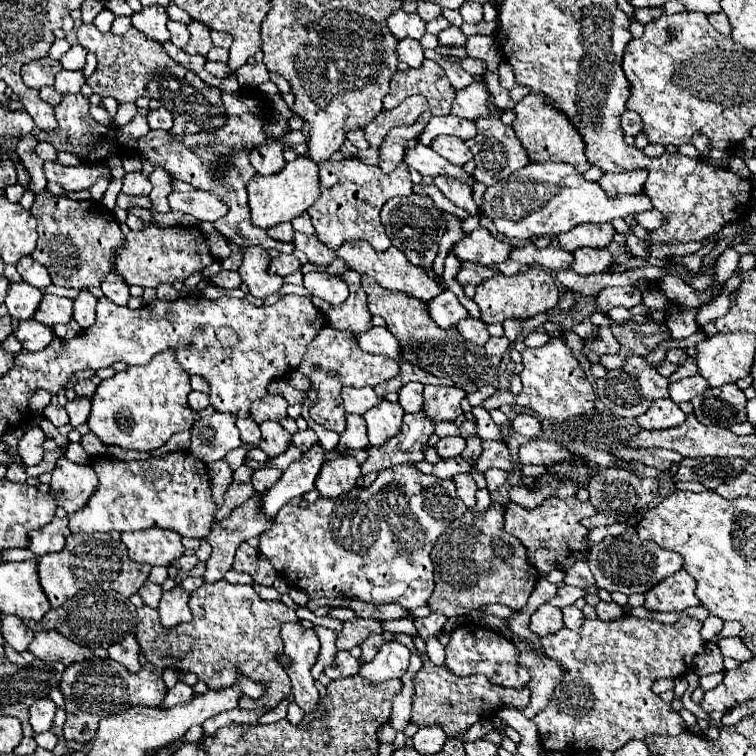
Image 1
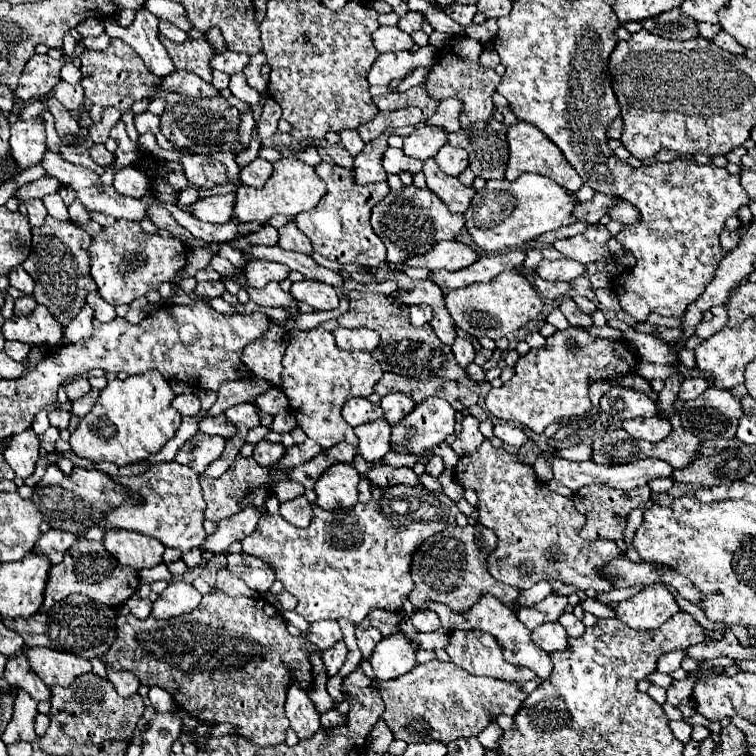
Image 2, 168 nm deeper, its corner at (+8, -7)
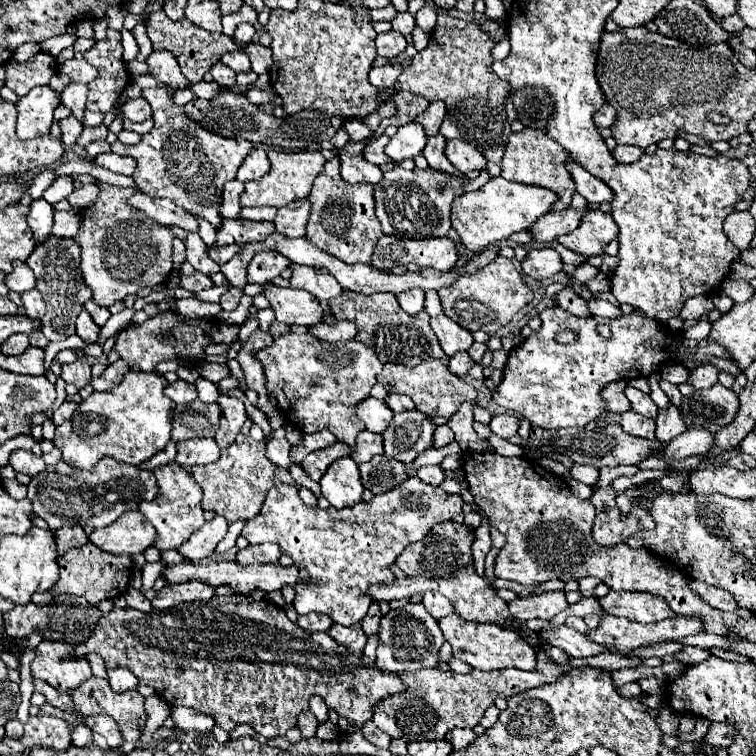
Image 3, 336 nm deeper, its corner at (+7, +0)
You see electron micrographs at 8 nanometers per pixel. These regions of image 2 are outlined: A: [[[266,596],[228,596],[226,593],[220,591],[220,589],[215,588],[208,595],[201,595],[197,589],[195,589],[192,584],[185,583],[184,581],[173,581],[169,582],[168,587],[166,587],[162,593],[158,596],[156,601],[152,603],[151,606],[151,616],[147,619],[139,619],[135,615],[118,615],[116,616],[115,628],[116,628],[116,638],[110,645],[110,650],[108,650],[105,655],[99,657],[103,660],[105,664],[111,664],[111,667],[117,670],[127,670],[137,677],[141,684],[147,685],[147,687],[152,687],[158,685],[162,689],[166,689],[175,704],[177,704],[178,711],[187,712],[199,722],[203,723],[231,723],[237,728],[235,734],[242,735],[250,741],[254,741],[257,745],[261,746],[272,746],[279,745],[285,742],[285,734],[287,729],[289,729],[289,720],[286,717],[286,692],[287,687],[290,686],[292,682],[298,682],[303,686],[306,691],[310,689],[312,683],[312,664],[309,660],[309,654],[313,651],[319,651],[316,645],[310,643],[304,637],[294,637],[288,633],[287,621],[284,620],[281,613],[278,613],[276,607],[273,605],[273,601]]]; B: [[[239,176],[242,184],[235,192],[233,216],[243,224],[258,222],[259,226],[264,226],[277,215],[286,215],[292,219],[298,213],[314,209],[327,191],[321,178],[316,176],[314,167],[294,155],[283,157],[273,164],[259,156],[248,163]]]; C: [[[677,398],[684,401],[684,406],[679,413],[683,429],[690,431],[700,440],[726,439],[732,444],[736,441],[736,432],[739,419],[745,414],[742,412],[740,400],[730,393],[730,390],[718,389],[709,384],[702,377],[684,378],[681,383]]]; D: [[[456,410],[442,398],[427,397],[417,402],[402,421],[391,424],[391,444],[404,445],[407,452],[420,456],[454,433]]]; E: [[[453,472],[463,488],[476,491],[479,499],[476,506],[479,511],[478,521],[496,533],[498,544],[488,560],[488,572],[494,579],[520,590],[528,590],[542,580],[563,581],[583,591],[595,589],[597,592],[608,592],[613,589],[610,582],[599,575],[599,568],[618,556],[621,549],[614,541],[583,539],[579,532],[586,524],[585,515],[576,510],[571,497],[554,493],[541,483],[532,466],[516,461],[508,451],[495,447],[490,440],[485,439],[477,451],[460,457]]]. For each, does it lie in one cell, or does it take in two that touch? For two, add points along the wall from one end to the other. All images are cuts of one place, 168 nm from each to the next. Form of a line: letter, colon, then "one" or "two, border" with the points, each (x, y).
A: two, border (202, 596), (198, 606), (189, 612), (167, 619), (151, 616)
B: two, border (273, 164), (271, 174), (263, 185), (255, 187), (242, 184)
C: two, border (709, 384), (698, 396), (684, 402)
D: one
E: one

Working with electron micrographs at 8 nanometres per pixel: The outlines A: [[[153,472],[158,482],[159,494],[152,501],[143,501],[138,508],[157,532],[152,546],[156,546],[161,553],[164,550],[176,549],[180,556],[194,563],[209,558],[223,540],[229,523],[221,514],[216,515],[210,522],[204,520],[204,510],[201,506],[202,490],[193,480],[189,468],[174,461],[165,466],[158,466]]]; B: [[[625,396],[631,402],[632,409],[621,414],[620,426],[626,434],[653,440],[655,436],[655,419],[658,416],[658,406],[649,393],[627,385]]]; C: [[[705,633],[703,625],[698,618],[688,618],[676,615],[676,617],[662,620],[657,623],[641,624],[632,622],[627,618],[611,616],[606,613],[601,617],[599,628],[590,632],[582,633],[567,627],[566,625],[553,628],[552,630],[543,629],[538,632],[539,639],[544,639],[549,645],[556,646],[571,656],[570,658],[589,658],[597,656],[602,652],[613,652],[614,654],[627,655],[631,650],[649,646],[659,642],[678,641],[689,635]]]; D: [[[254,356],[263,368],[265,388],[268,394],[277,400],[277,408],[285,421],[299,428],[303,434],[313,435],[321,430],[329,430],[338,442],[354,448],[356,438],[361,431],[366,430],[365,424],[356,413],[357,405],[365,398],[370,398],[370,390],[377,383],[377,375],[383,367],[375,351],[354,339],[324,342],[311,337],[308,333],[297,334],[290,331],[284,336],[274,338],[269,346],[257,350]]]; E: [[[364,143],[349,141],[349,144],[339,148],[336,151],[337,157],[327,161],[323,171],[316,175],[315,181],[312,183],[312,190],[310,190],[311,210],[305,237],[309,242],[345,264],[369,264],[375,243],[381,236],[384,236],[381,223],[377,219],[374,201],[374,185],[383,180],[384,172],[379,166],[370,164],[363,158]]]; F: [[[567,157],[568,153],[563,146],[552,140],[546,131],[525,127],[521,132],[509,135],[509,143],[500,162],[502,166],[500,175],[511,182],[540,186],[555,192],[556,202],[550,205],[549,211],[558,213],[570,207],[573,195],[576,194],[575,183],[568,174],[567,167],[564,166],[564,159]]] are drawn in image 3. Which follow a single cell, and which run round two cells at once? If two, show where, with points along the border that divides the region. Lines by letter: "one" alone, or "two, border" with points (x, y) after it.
A: two, border (205, 520), (187, 539), (175, 548)
B: two, border (631, 409), (634, 409), (643, 416), (654, 419)
C: two, border (586, 633), (589, 638), (606, 645), (612, 651)
D: one
E: two, border (337, 156), (339, 173), (344, 181), (348, 183), (365, 182), (373, 185)
F: one

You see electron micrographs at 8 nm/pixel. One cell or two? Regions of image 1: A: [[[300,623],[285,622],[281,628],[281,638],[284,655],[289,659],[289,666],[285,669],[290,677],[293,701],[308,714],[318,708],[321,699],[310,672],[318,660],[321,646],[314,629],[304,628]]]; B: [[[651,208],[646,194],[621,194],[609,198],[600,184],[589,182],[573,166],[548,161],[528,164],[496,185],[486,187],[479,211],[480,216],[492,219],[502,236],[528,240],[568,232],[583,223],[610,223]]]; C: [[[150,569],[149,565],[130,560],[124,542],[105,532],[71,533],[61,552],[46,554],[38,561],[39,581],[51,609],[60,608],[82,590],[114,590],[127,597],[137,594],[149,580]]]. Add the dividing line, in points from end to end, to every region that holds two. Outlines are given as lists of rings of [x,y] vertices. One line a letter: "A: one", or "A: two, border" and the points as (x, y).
A: one
B: one
C: one

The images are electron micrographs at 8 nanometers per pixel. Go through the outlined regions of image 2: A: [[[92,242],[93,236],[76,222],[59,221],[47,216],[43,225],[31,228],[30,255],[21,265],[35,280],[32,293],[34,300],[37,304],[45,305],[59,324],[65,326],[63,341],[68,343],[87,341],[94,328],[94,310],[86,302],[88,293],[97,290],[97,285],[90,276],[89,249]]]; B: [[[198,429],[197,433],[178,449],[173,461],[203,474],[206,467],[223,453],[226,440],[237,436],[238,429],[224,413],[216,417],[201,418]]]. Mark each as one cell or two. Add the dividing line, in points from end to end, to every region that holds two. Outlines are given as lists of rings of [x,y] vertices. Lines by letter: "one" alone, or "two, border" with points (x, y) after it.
A: two, border (86, 302), (75, 315), (65, 326)
B: two, border (199, 431), (207, 434), (217, 434), (226, 439)

